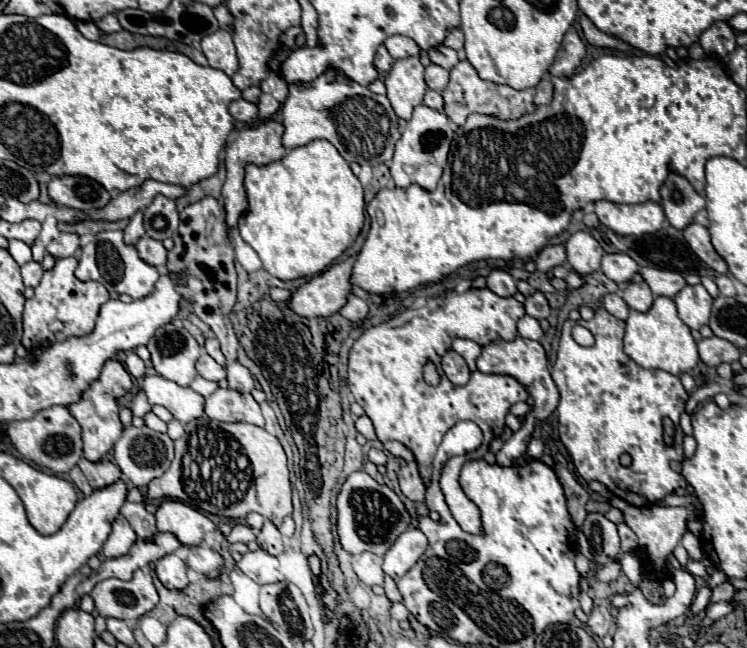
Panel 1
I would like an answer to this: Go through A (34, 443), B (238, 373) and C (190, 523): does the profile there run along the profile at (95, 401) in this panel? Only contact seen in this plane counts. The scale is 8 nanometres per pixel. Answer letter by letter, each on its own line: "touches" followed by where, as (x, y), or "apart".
A: touches (80, 428)
B: apart
C: apart

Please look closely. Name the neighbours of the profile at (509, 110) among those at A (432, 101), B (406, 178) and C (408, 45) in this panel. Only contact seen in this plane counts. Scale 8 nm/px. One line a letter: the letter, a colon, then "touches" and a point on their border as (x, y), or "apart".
A: touches (442, 100)
B: touches (448, 117)
C: apart

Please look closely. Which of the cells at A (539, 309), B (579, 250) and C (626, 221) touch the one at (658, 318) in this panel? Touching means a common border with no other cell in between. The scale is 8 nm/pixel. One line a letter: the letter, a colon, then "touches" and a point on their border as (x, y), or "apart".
A: apart
B: apart
C: apart

